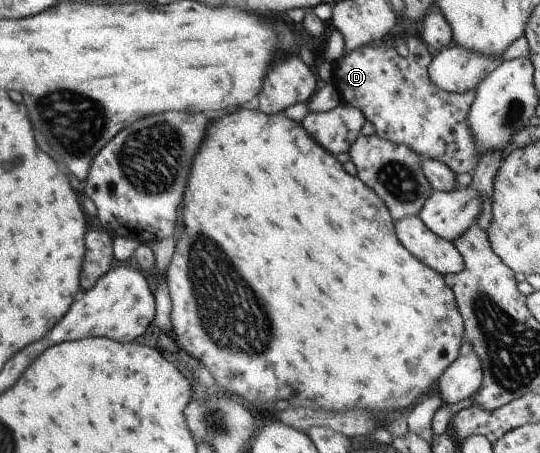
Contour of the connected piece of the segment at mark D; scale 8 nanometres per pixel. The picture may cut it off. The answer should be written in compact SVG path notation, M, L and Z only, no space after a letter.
M418 34L414 35L414 63L412 55L401 57L394 47L388 45L376 45L368 43L353 49L344 59L334 62L332 71L332 83L340 95L341 103L351 105L359 109L366 121L374 126L378 137L388 141L407 145L422 158L430 158L439 161L449 167L455 174L471 173L477 164L477 147L471 136L471 129L467 124L467 113L475 98L475 89L469 89L464 93L445 92L439 88L430 78L427 72L431 64L432 53L428 51L425 43Z

